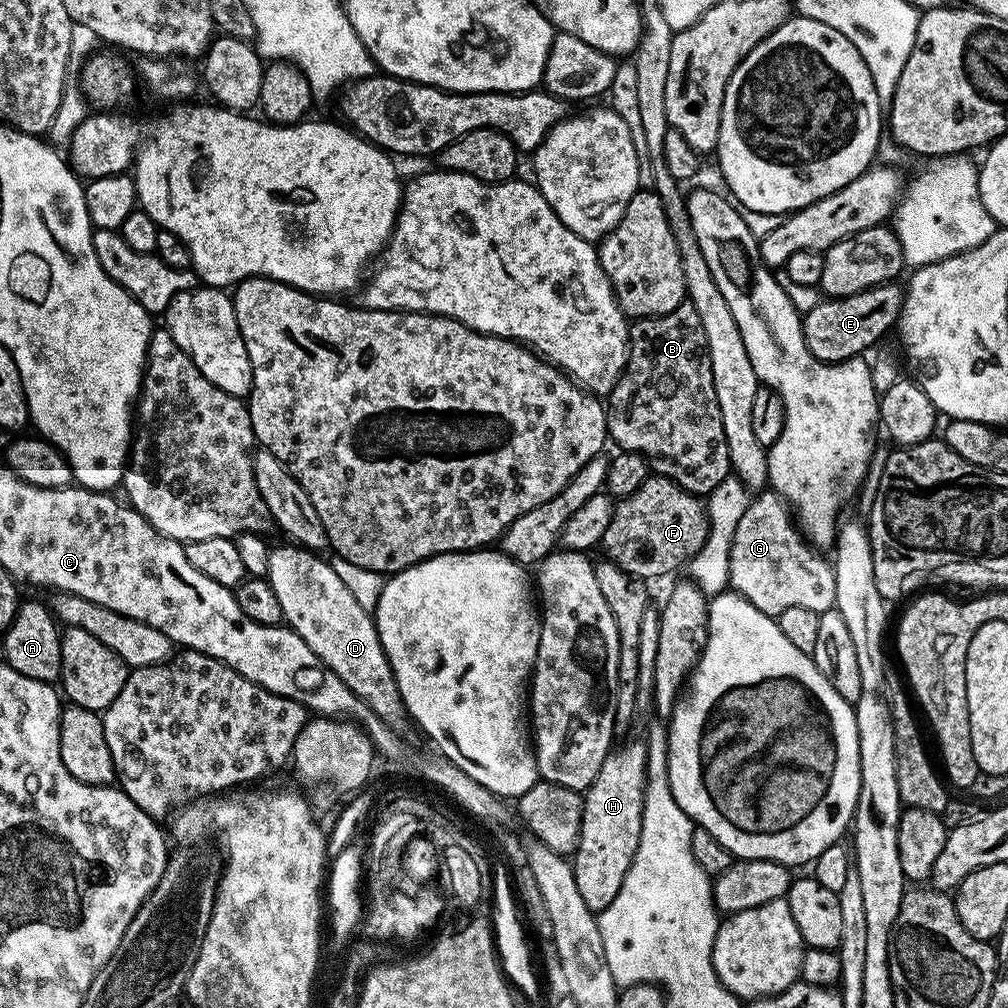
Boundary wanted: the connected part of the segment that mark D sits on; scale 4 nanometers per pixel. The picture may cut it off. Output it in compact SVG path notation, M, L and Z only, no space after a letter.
M292 542L283 543L278 545L277 548L275 545L269 551L268 574L266 577L269 586L278 597L278 603L282 605L283 623L299 634L302 642L306 642L306 646L310 646L310 650L314 650L314 654L318 654L318 658L322 658L324 665L330 670L334 670L334 674L338 674L338 678L342 678L342 682L346 682L346 686L350 686L353 694L375 716L387 720L393 726L400 726L400 723L406 720L402 694L398 690L394 670L390 666L382 642L378 638L373 613L369 609L367 612L360 605L359 598L348 589L347 582L320 557L323 555L307 548L301 548Z

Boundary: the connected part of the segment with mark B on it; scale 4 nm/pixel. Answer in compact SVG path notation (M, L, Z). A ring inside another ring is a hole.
M690 302L677 306L665 316L641 316L631 321L628 330L628 361L624 373L606 396L608 434L617 449L626 452L692 452L692 484L696 494L711 494L722 481L729 479L732 463L722 431L722 414L714 394L714 374L708 361L706 334Z

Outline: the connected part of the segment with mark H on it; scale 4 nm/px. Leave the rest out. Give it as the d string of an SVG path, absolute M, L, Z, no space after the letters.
M643 739L632 740L629 744L622 745L621 748L620 745L613 747L612 751L608 753L606 762L602 762L602 770L598 770L598 778L594 778L594 782L583 793L582 830L571 866L582 899L586 902L586 906L590 906L590 910L597 914L606 906L610 906L610 902L614 902L614 898L618 898L618 890L622 890L622 882L626 878L634 854L638 850L638 842L642 834L647 749L647 743Z

